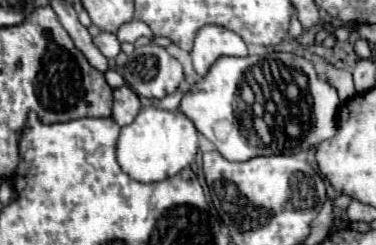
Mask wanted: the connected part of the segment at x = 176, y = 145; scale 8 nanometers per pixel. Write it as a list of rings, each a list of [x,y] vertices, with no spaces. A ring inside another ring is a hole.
[[[143,107],[135,121],[121,129],[117,141],[119,167],[139,183],[157,183],[175,177],[181,169],[195,161],[199,151],[199,135],[193,121],[181,111],[163,111],[157,107]]]

